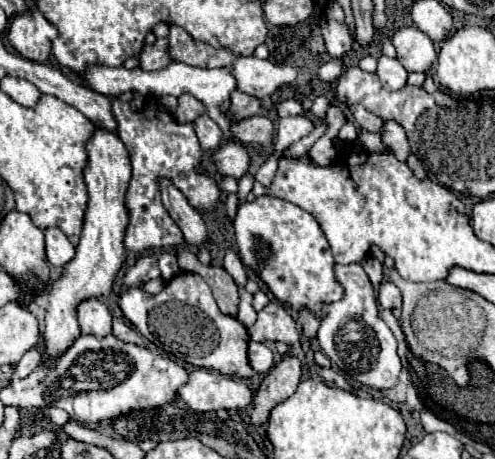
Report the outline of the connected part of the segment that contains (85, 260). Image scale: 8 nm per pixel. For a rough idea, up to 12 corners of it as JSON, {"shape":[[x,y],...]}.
{"shape":[[114,131],[86,143],[88,211],[76,257],[48,291],[44,349],[80,335],[76,305],[124,263],[130,155]]}

